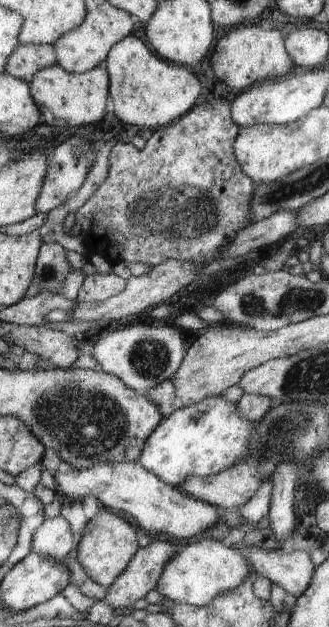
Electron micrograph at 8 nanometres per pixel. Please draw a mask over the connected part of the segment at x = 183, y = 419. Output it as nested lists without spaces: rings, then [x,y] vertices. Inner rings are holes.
[[[222,395],[207,397],[206,400],[199,401],[194,405],[179,409],[169,416],[164,416],[162,423],[158,426],[150,437],[146,438],[146,446],[139,455],[137,463],[143,469],[150,470],[151,473],[167,482],[171,486],[181,487],[187,477],[200,476],[207,477],[223,472],[231,468],[231,465],[239,464],[249,453],[249,437],[251,431],[255,429],[255,422],[247,421],[237,409],[237,406],[227,401]]]

